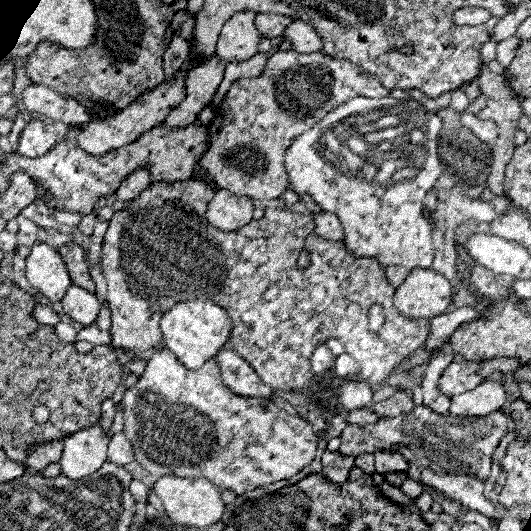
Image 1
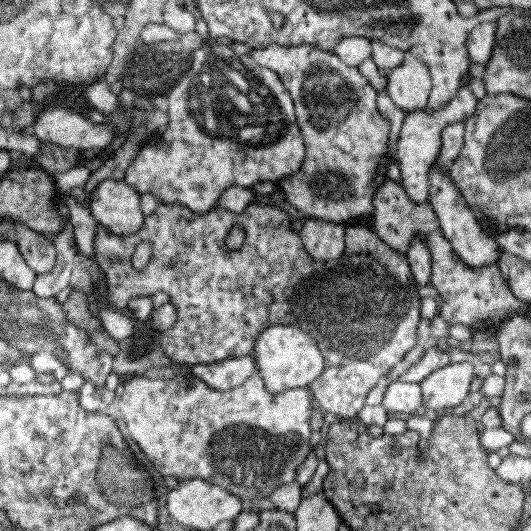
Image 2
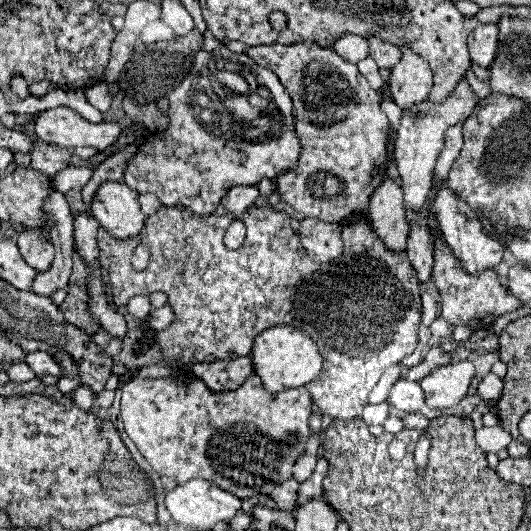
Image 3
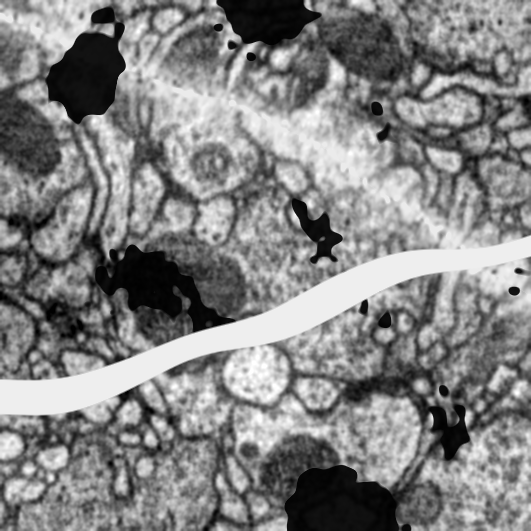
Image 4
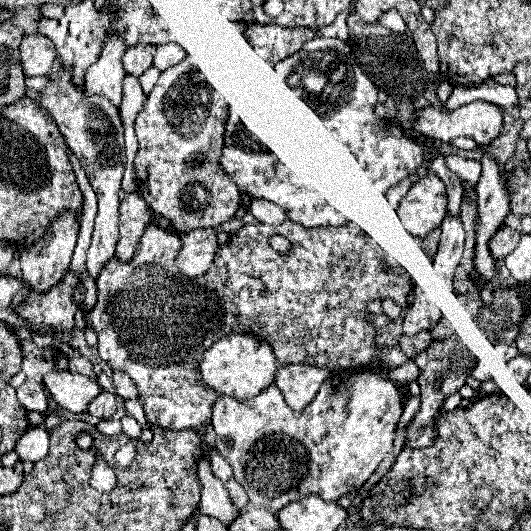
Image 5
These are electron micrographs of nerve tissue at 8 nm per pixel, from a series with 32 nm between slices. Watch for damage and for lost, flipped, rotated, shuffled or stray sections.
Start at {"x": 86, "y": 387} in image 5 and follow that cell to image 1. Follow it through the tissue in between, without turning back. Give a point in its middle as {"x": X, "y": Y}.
{"x": 46, "y": 274}

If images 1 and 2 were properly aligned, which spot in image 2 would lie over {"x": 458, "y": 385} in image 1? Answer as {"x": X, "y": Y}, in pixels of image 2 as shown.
{"x": 38, "y": 263}

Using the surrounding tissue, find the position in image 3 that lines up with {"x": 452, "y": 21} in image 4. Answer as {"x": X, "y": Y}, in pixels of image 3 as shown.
{"x": 66, "y": 42}

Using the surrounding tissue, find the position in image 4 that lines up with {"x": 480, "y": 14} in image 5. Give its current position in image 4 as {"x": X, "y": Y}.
{"x": 460, "y": 0}

